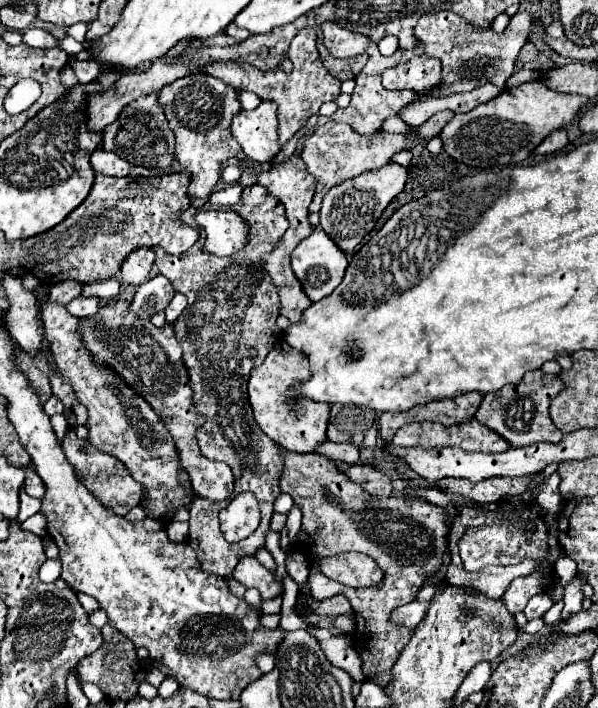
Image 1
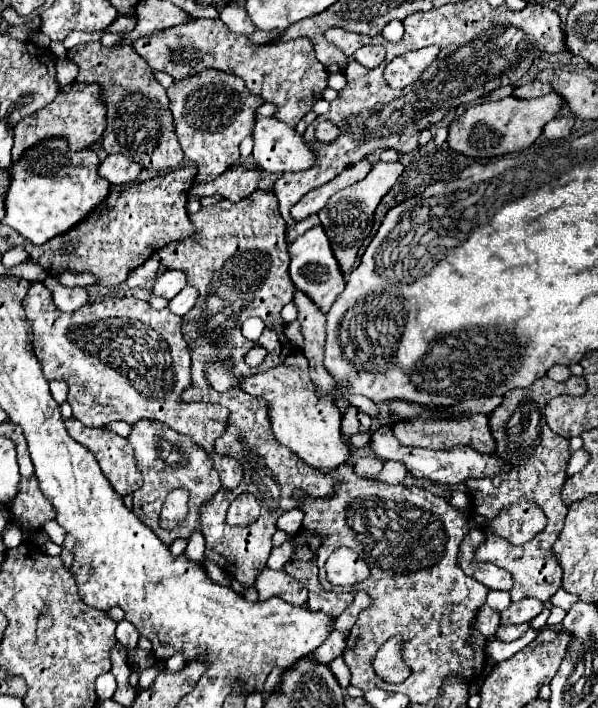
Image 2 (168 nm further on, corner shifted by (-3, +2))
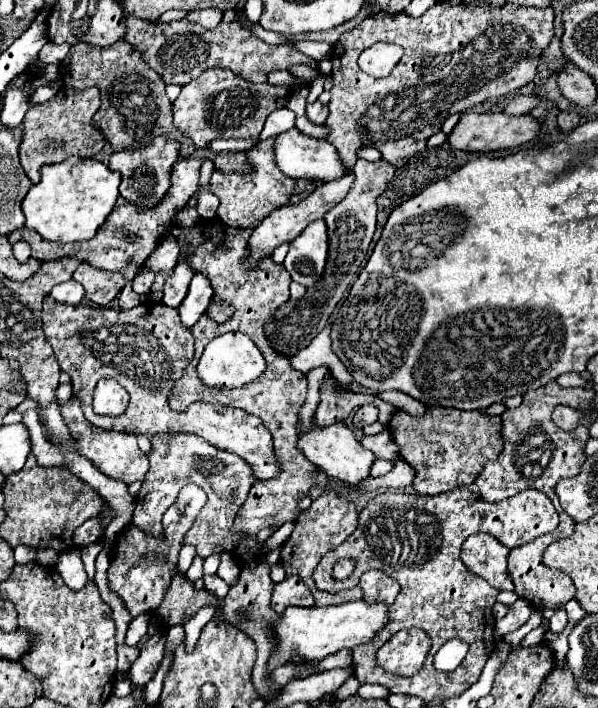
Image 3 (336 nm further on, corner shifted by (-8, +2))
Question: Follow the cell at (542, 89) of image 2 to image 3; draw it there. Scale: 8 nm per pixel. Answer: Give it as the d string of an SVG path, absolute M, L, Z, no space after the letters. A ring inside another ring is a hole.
M516 95L508 105L506 105L506 113L508 115L522 115L522 113L530 113L534 107L540 105L540 97L536 95Z

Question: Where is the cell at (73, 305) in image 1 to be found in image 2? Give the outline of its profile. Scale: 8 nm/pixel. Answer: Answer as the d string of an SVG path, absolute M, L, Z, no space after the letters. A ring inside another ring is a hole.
M47 275L47 279L43 281L43 285L51 291L53 303L55 303L61 311L81 309L81 305L85 305L85 303L89 301L87 289L81 289L81 287L63 287L63 285L57 281L57 277Z

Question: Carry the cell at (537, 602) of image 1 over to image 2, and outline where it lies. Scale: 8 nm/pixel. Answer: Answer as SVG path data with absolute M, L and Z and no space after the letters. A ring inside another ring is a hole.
M529 597L521 599L517 603L511 603L505 611L501 611L501 625L519 625L529 623L533 617L537 617L543 611L543 603Z

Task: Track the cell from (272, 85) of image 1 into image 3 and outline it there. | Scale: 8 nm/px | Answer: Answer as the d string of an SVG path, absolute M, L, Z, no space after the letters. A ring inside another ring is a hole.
M126 17L126 41L134 45L144 61L158 73L166 83L186 85L196 79L204 69L222 67L230 69L232 73L252 81L252 83L266 83L268 73L274 69L290 69L294 65L306 65L318 71L318 61L300 53L292 43L282 45L268 45L262 39L254 37L250 31L240 27L240 23L220 23L216 29L208 31L196 23L186 19L172 21L166 25L152 25L144 19Z

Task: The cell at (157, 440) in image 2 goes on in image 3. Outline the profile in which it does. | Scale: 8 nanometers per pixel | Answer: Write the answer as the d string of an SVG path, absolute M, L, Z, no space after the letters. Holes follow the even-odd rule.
M188 433L154 435L152 437L152 451L148 453L148 459L150 459L150 469L148 469L146 481L142 483L142 489L136 497L136 509L134 509L132 521L144 533L150 533L152 537L162 537L160 519L162 519L166 507L172 503L172 499L176 499L178 491L184 485L196 483L206 491L208 503L204 505L204 509L196 517L196 523L192 525L192 529L184 535L184 545L194 545L196 553L200 557L208 557L212 553L232 551L240 537L234 535L230 531L230 527L234 523L236 511L246 501L248 491L254 483L250 465L244 463L238 455L216 449L210 443L206 443L202 437L188 435Z

